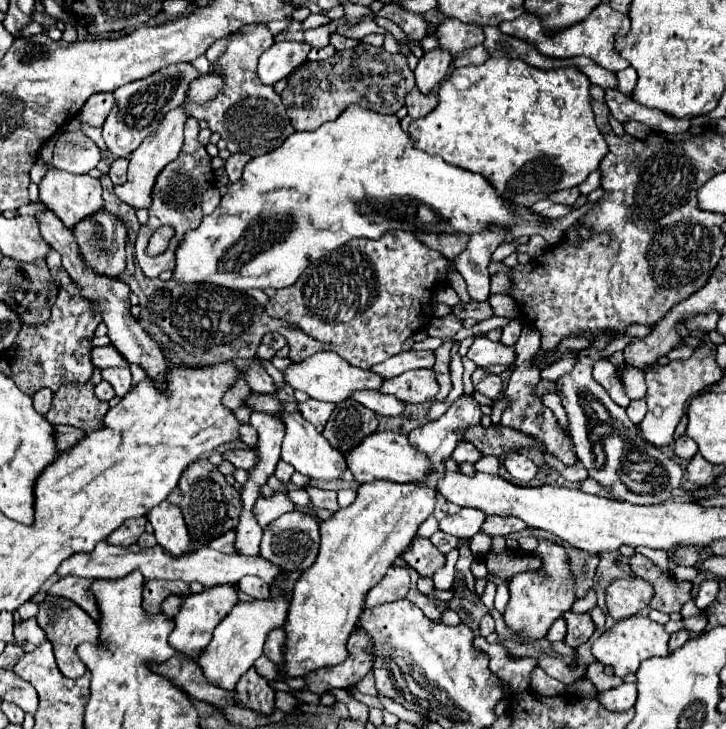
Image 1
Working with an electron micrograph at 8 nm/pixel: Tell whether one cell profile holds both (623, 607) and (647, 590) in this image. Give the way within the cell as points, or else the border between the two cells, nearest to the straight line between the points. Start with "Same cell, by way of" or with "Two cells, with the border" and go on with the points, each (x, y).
Same cell, by way of (636, 595)

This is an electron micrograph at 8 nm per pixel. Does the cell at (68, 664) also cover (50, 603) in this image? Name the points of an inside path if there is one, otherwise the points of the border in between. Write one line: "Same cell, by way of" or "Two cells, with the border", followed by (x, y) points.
Same cell, by way of (57, 634)

